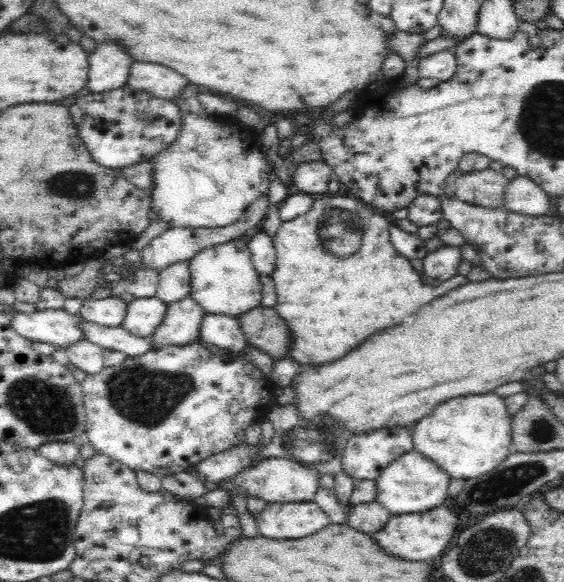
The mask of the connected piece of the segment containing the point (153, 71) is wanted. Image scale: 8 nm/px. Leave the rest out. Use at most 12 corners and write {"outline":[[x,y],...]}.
{"outline":[[133,62],[126,84],[172,100],[187,86],[175,70]]}

